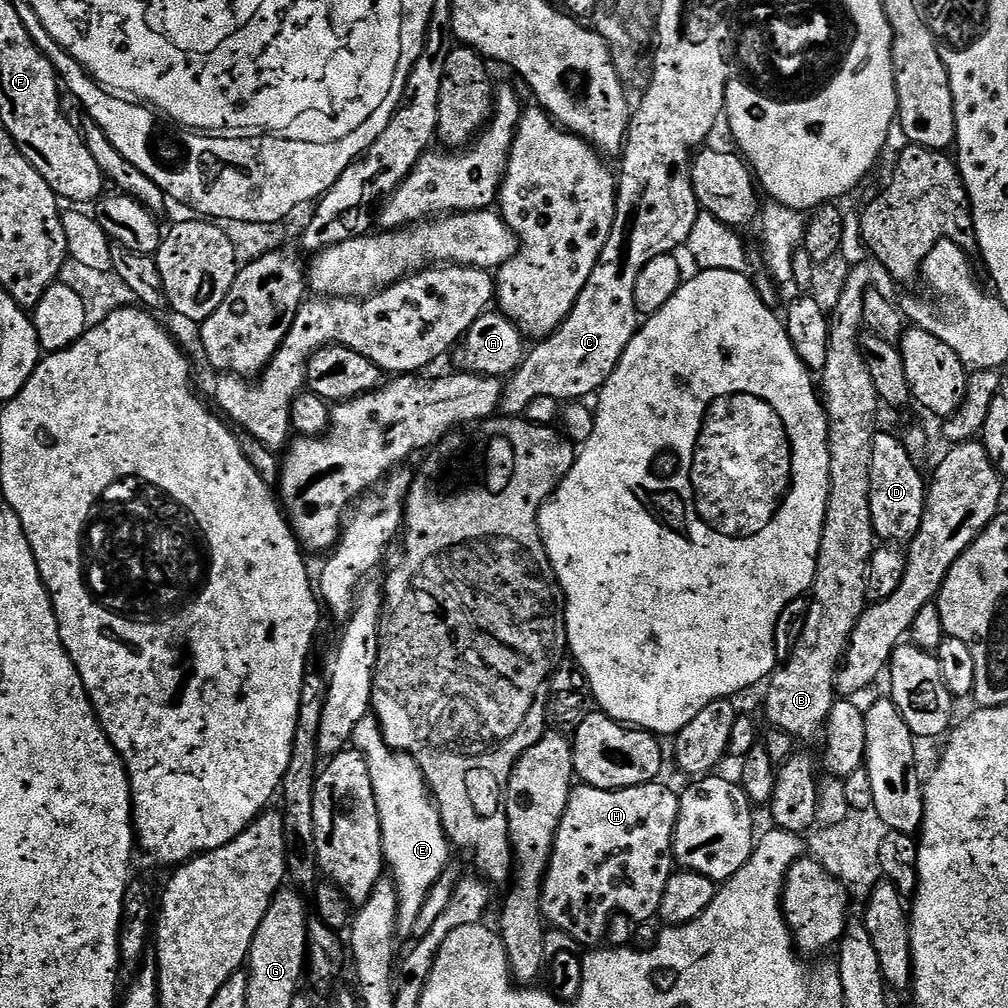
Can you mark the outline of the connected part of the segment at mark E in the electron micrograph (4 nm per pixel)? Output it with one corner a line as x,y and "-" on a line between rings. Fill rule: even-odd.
369,714
362,718
362,722
358,722
358,726
354,726
351,743
364,755
366,766
369,767
370,782
373,783
374,798
377,800
384,863
397,894
395,939
408,942
413,939
414,922
426,902
427,894
450,864
450,841
418,762
414,762
414,758
407,752
389,748
375,716

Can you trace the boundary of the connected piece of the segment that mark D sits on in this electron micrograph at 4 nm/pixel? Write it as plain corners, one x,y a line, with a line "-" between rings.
884,430
877,431
870,462
870,514
877,537
896,546
911,542
922,522
925,495
925,477
910,462
901,437
891,436

